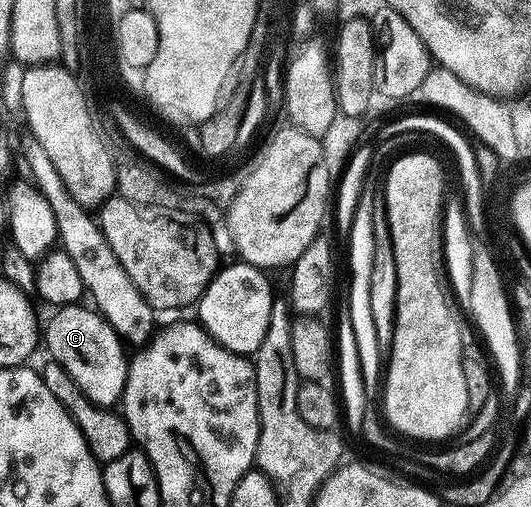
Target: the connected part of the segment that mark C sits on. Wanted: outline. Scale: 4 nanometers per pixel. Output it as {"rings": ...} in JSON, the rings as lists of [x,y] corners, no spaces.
{"rings":[[[86,304],[60,306],[53,311],[50,323],[44,326],[44,350],[53,361],[59,362],[76,380],[76,384],[98,406],[114,408],[122,401],[126,387],[128,354],[122,351],[123,339],[106,322],[97,309]]]}

